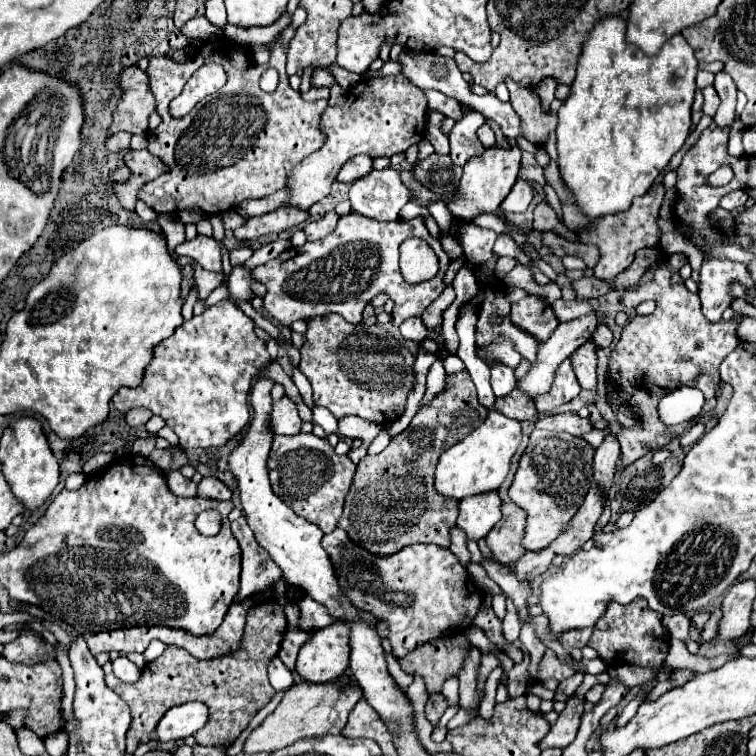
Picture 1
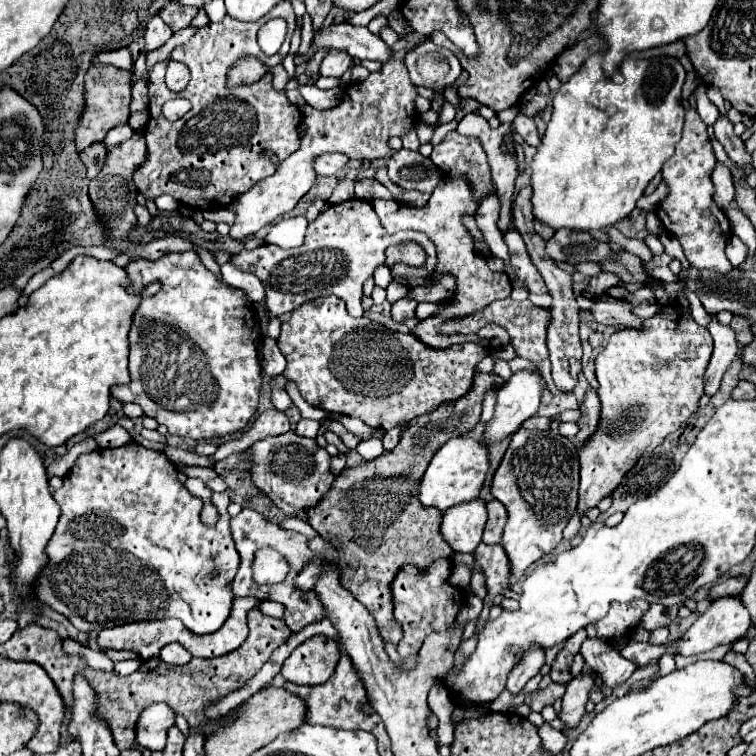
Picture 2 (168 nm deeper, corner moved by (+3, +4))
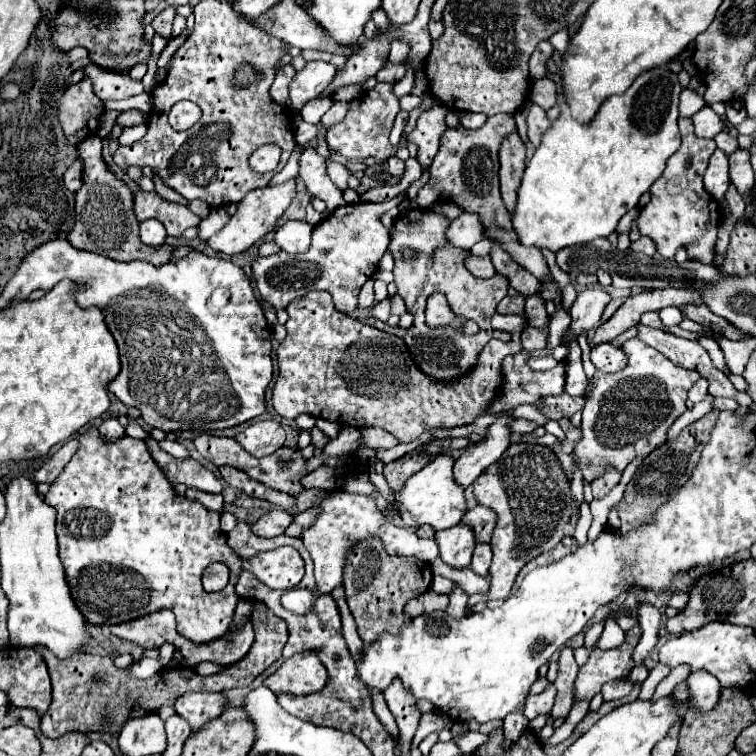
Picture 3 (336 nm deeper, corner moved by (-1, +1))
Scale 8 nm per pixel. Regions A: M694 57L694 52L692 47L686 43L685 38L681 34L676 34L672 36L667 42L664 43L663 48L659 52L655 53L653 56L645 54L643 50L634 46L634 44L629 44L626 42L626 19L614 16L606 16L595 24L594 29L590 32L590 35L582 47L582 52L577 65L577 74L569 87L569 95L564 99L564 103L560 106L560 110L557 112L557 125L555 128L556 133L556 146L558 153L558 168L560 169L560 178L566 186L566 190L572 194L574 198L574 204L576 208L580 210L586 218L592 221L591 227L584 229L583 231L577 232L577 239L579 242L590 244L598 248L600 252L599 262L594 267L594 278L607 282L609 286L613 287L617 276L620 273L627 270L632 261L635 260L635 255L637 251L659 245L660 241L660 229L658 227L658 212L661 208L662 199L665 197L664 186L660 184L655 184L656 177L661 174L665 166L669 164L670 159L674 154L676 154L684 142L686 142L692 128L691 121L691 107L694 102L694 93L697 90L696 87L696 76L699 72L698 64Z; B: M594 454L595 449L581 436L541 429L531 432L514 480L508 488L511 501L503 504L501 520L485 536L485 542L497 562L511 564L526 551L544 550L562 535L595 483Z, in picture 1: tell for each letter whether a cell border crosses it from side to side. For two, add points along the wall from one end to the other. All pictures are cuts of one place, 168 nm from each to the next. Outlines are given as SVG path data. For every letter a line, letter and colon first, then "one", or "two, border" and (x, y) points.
A: two, border (654, 184), (644, 195), (638, 196), (627, 209), (613, 214), (602, 215), (592, 221)
B: two, border (510, 501), (513, 501), (525, 514), (525, 524), (520, 543), (527, 550)

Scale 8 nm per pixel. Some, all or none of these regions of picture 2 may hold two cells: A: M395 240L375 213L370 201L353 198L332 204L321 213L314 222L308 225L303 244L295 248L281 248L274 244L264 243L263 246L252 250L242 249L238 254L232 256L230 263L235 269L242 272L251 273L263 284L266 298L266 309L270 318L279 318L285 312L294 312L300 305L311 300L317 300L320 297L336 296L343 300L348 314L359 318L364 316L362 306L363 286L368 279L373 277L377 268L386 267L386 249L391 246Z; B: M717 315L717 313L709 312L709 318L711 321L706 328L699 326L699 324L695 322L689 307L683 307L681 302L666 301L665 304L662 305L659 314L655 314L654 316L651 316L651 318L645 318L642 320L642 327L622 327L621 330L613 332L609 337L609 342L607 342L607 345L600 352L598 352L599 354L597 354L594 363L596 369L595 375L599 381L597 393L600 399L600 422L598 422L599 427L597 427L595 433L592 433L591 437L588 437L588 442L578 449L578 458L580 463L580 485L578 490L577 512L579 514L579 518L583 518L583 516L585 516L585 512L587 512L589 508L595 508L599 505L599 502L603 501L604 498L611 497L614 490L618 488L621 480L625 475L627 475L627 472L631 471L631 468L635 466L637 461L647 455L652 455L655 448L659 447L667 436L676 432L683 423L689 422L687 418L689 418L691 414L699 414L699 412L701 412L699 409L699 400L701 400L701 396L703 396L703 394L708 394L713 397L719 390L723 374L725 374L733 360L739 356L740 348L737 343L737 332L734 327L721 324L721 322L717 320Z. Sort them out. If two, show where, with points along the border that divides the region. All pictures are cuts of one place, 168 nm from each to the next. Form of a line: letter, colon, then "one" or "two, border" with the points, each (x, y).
A: one
B: two, border (707, 328), (713, 347), (703, 374), (704, 393)

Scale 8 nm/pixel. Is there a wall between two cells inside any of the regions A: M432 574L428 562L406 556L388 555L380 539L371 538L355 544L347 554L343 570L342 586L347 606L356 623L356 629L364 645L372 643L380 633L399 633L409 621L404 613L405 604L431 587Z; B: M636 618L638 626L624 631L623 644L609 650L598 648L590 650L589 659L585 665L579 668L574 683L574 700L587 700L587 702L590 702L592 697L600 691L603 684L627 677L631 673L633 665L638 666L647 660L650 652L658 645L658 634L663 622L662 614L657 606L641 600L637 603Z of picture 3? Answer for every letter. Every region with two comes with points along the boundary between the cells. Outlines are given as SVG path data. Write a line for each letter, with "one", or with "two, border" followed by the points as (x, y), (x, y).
A: one
B: two, border (638, 626), (641, 633), (632, 652), (631, 661), (633, 664)

